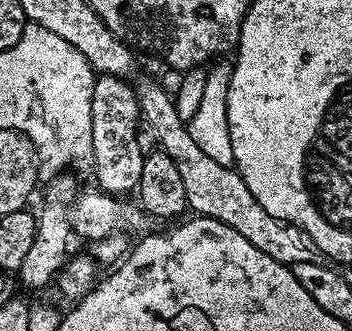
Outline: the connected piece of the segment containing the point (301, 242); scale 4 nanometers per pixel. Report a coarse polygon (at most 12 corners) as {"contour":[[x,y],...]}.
{"contour":[[134,80],[139,113],[176,163],[187,207],[291,266],[319,257],[232,166],[192,138],[171,93]]}

